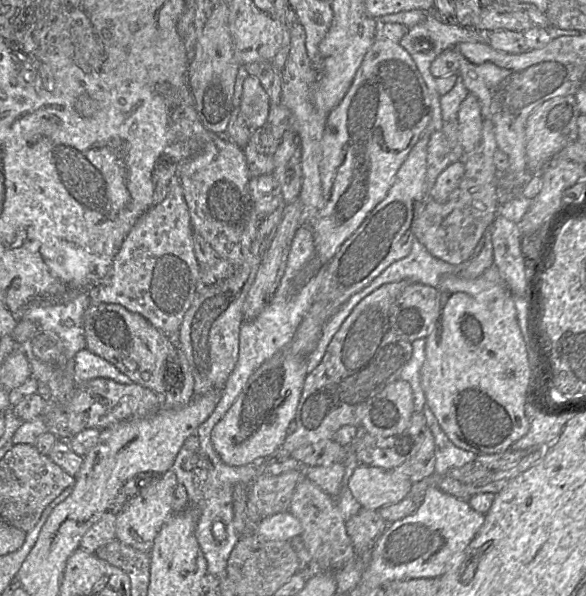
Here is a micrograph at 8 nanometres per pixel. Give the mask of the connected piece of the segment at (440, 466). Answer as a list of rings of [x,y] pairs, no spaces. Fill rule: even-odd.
[[[426,405],[422,413],[426,418],[426,425],[430,429],[435,442],[435,473],[445,476],[451,469],[459,468],[463,465],[473,462],[476,456],[472,452],[468,452],[456,447],[444,433],[440,427],[437,418]]]

